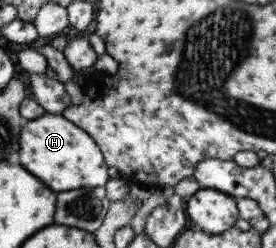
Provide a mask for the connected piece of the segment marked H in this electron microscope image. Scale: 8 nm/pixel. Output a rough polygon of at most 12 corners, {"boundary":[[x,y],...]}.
{"boundary":[[59,114],[21,127],[19,164],[53,192],[108,181],[94,140]]}

